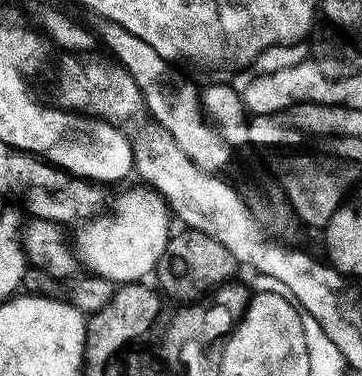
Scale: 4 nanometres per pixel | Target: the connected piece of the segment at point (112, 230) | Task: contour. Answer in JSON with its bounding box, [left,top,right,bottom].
[72,184,172,284]

